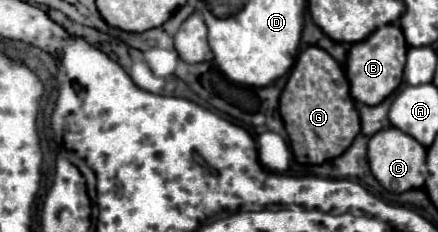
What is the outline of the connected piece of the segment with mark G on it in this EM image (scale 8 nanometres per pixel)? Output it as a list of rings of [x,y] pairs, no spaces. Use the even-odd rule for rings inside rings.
[[[313,45],[301,51],[281,93],[279,111],[287,127],[293,155],[299,163],[321,165],[339,157],[361,131],[359,113],[351,99],[349,81],[341,65],[325,49]]]

